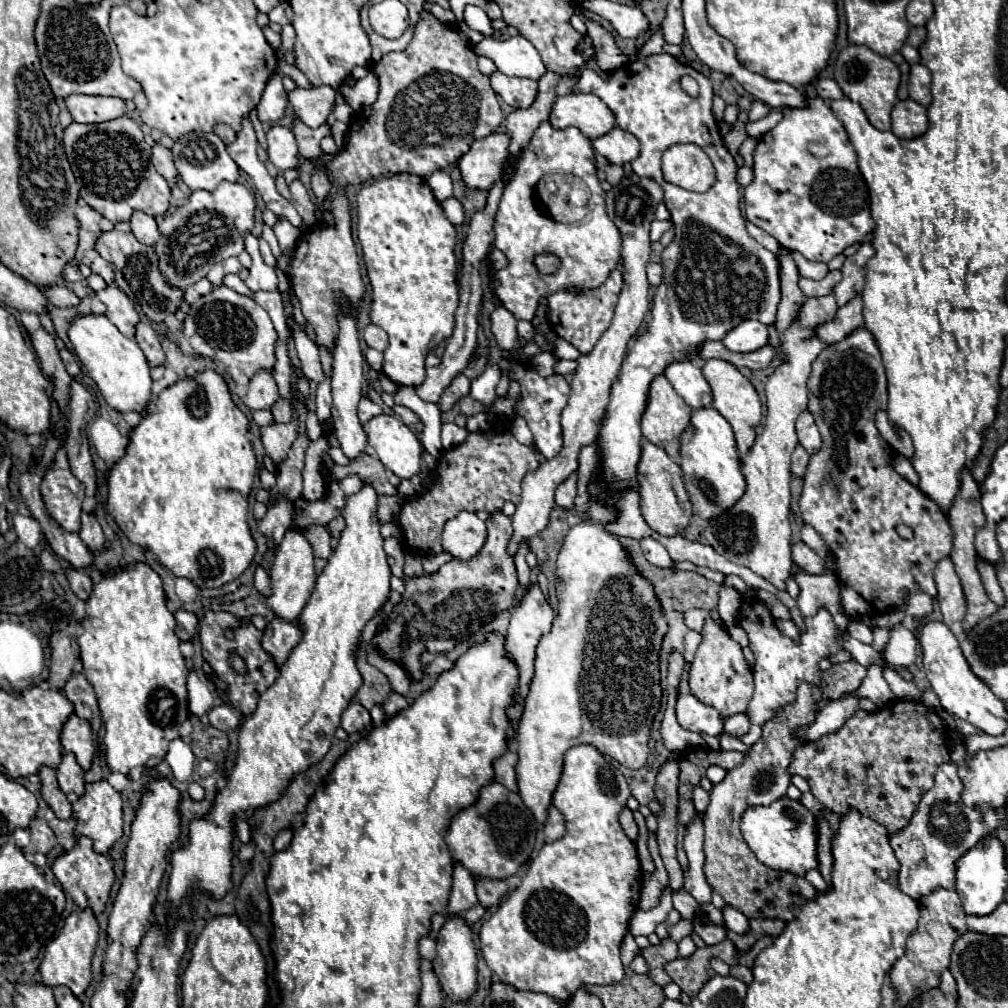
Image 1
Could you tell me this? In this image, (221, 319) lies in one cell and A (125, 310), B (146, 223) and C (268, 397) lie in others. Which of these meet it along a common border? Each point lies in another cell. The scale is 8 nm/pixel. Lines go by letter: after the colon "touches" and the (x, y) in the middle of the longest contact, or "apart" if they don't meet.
A: apart
B: apart
C: touches (255, 374)

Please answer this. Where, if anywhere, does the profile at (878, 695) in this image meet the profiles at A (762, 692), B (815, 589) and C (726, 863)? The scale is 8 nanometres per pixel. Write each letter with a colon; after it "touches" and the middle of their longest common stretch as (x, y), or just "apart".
A: touches (877, 664)
B: apart
C: touches (862, 680)

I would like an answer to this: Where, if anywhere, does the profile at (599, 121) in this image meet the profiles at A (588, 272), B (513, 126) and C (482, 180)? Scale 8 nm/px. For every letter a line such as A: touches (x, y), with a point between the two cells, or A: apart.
A: touches (570, 126)
B: touches (551, 108)
C: apart

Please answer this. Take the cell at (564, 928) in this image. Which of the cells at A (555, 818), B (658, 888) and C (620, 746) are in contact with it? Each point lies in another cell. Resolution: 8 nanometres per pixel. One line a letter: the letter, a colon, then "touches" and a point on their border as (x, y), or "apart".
A: touches (564, 825)
B: touches (640, 894)
C: touches (563, 761)

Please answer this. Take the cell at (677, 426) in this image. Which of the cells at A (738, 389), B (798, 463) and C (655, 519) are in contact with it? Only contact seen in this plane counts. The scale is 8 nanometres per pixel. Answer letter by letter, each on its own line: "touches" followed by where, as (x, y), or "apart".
A: apart
B: apart
C: touches (661, 448)

